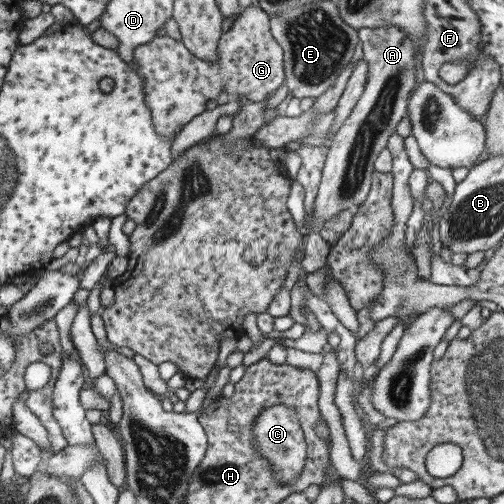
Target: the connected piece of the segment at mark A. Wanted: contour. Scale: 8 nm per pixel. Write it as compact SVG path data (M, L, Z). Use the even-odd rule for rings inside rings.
M396 26L388 28L357 29L362 42L363 59L368 61L368 81L362 96L348 118L330 140L318 196L314 200L314 220L306 236L301 267L308 273L320 270L327 264L331 245L320 235L326 220L346 209L360 205L371 189L374 162L386 149L388 138L396 133L398 122L406 116L408 98L416 87L416 48L412 40Z

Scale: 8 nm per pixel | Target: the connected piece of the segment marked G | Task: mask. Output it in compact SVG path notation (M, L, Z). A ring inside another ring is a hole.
M258 6L241 10L230 29L219 38L216 62L196 58L182 40L168 35L156 36L148 44L136 46L131 64L144 80L144 101L152 113L156 133L174 138L221 91L228 91L232 98L242 95L254 102L270 98L284 83L285 74L284 51L272 36L269 22L269 14Z

